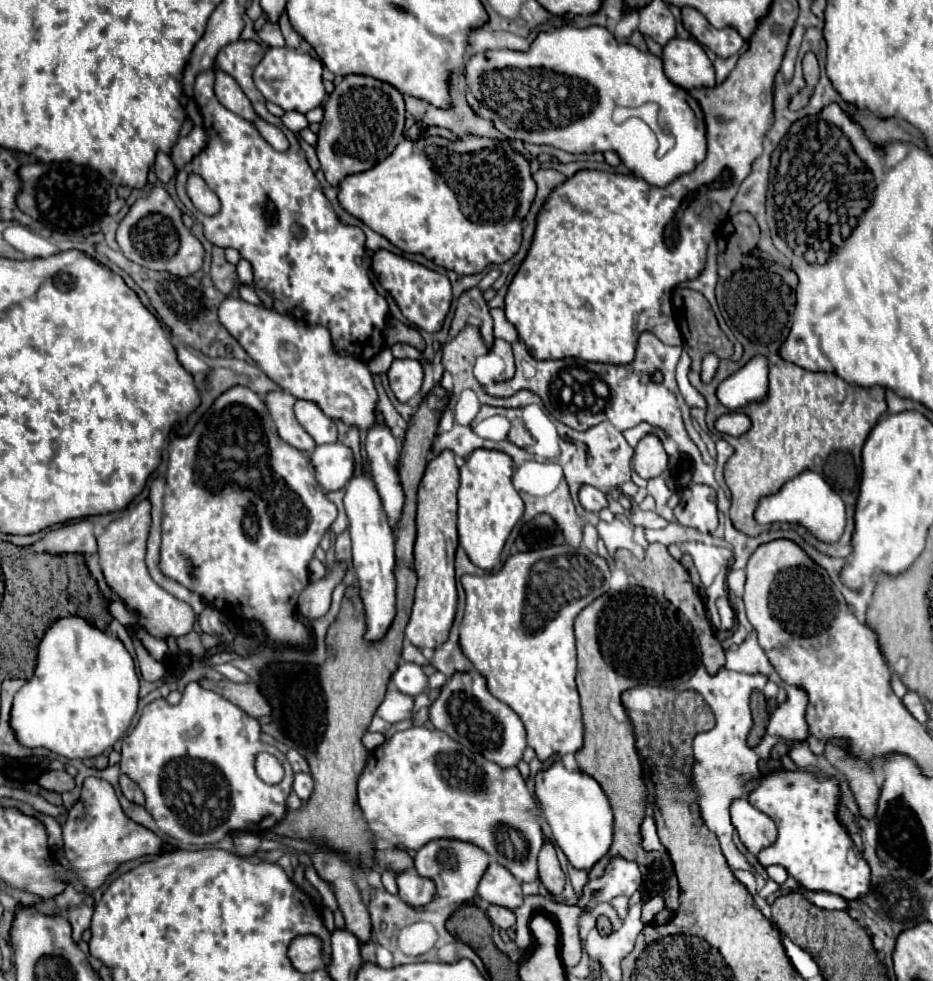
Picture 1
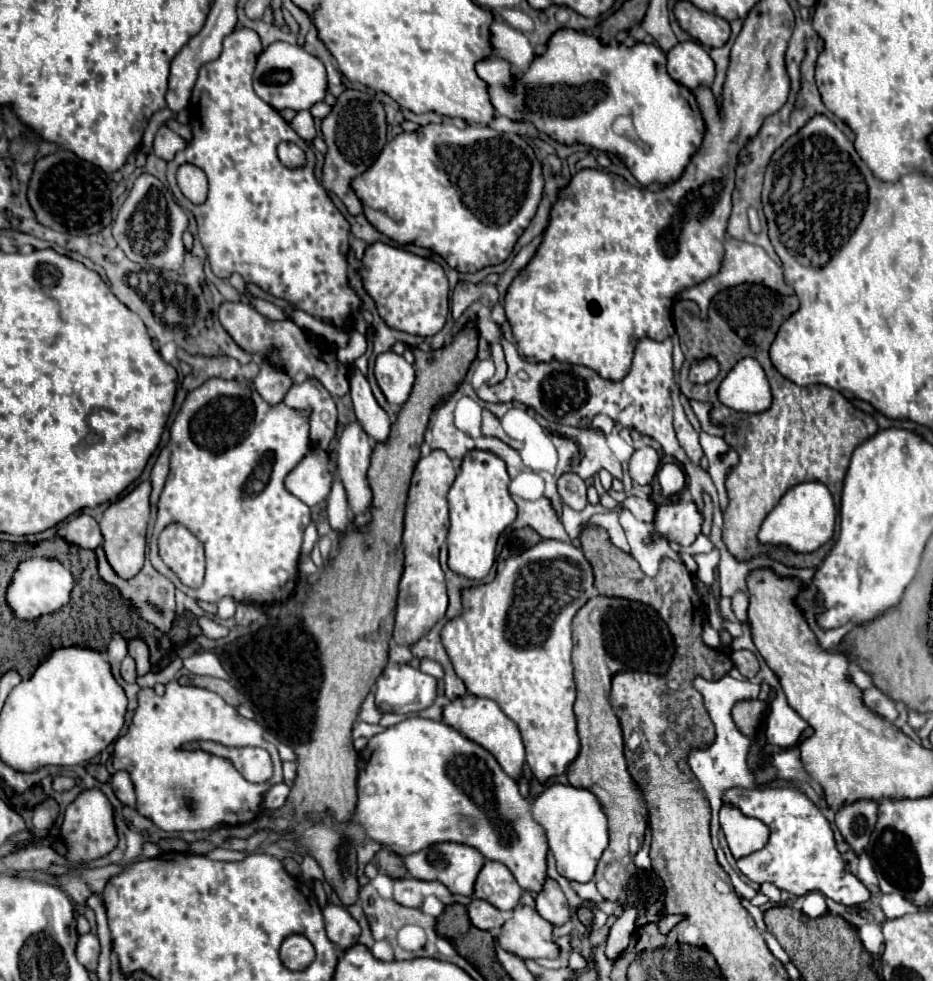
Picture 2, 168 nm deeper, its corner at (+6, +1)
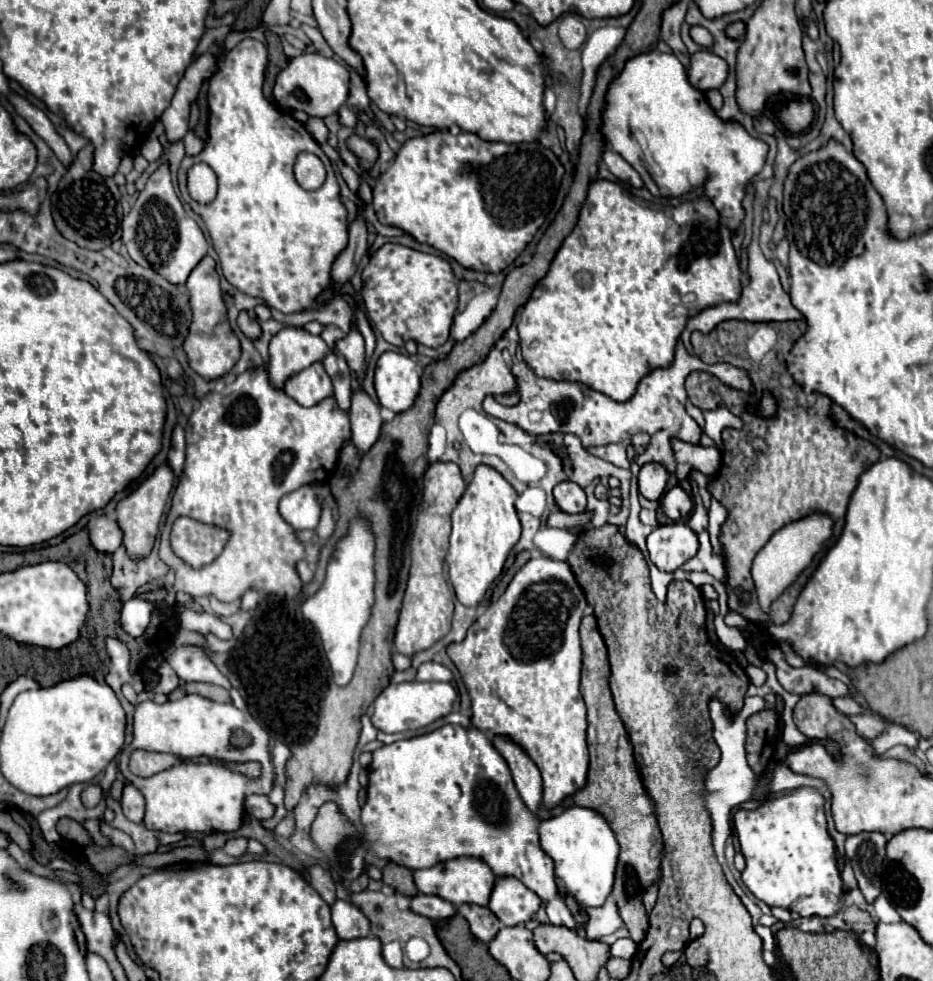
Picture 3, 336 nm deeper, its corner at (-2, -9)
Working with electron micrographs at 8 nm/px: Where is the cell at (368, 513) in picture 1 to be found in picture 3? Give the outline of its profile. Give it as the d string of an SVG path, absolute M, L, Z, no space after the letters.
M360 388L352 394L352 406L350 406L350 424L352 424L352 442L360 452L368 452L372 444L380 436L382 428L382 416L376 402Z

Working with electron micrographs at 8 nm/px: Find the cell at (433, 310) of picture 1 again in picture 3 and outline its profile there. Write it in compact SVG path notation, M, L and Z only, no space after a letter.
M388 242L372 254L368 266L362 270L362 298L372 324L376 326L376 330L382 334L386 342L394 346L404 346L404 342L416 340L418 344L438 348L448 340L448 334L450 334L452 318L458 306L458 286L448 260L434 254L412 250L402 244Z

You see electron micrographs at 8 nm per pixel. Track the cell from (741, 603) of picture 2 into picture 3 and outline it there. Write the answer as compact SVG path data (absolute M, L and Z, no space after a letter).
M774 644L768 646L768 658L776 666L776 676L782 684L782 688L790 694L802 696L808 692L820 692L830 698L848 694L846 684L842 684L840 680L832 680L830 676L826 676L826 672L822 672L818 668L804 666L804 668L796 670L796 668L788 666L788 662L784 660L784 654Z

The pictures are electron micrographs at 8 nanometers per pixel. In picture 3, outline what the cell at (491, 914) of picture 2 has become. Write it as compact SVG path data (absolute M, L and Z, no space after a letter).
M460 904L460 906L456 906L456 912L462 914L468 920L472 934L486 944L500 930L500 922L496 920L496 916L488 908L482 908L482 906L476 906L476 904Z

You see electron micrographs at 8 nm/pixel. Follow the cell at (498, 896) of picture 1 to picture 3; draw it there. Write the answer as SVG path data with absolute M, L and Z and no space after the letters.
M498 878L488 908L504 926L528 922L540 908L542 900L516 878Z

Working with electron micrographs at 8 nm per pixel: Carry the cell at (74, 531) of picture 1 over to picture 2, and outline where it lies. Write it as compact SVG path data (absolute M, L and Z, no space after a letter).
M78 514L66 524L66 542L80 548L98 548L102 544L102 534L96 520L88 514Z

